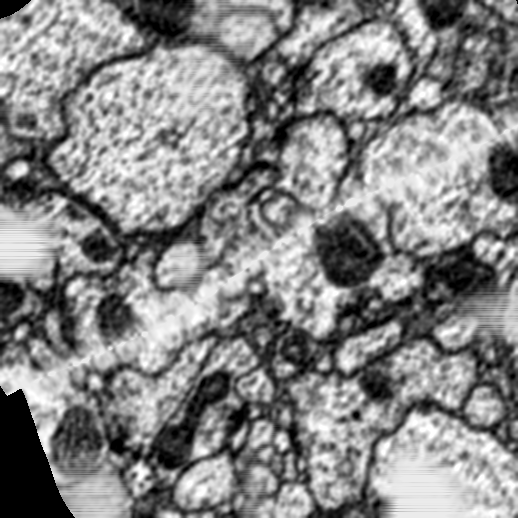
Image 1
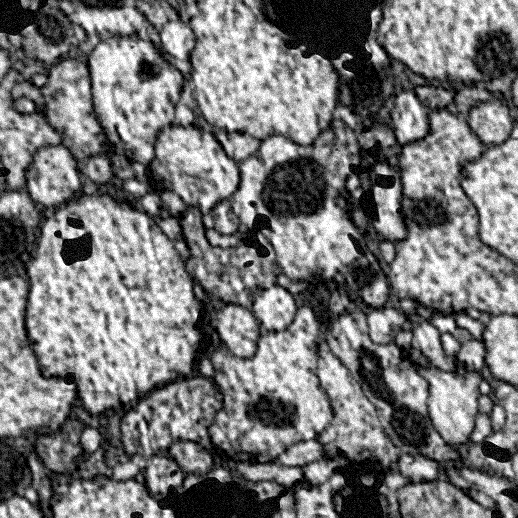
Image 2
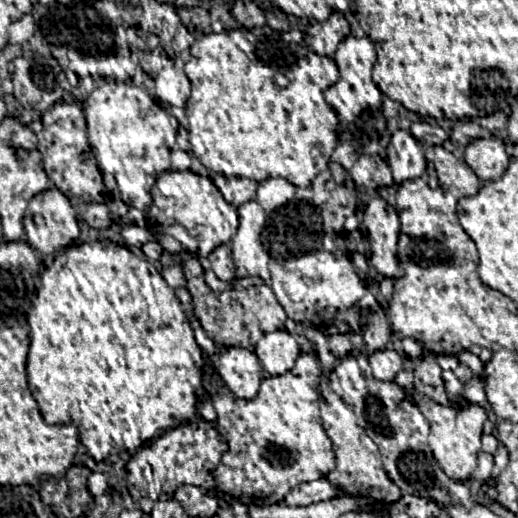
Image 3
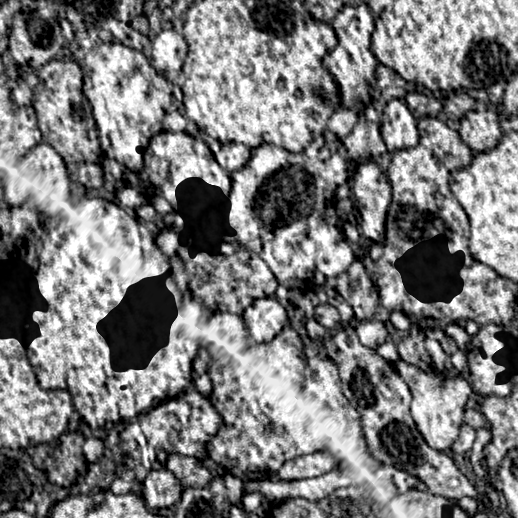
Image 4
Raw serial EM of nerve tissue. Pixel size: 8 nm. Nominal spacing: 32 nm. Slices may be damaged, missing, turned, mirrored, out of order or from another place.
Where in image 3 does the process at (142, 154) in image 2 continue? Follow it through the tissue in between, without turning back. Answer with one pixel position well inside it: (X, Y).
(132, 136)

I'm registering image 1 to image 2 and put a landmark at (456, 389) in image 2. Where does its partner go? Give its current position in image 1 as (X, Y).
(225, 478)

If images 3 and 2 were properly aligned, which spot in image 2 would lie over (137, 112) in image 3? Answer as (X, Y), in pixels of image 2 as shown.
(142, 66)

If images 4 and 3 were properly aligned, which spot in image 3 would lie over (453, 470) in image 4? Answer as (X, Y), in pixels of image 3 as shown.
(471, 497)

